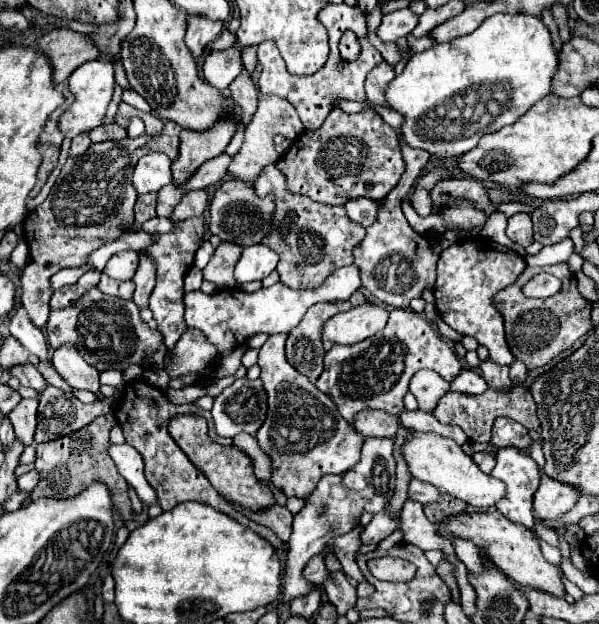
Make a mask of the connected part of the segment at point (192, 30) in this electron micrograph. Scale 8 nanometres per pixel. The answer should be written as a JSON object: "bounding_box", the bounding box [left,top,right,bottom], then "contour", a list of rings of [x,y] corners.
{"bounding_box":[186,17,224,57],"contour":[[[188,17],[186,45],[194,57],[200,57],[206,45],[210,45],[224,29],[224,21],[208,21],[206,17]]]}

